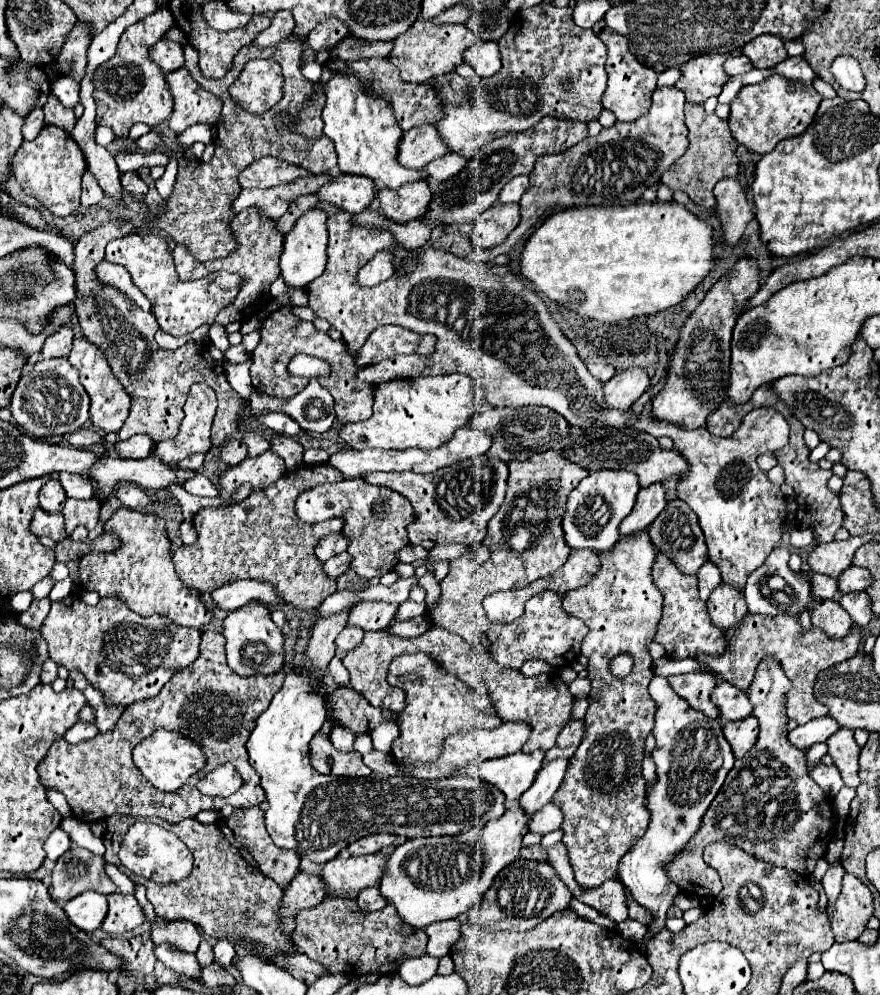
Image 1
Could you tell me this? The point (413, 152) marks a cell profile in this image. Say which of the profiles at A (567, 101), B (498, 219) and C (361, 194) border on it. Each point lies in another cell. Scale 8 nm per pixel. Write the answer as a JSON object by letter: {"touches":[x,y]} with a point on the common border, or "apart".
{"A":{"touches":[441,137]},"B":"apart","C":"apart"}

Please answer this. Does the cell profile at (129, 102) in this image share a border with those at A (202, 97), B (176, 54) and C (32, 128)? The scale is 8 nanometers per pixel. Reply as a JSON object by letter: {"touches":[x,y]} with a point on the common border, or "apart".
{"A":{"touches":[170,95]},"B":{"touches":[151,59]},"C":"apart"}

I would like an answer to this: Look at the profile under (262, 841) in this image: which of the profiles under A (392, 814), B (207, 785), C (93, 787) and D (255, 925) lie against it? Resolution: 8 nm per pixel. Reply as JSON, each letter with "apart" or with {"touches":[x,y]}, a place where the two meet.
{"A":{"touches":[272,840]},"B":"apart","C":{"touches":[249,807]},"D":{"touches":[255,866]}}

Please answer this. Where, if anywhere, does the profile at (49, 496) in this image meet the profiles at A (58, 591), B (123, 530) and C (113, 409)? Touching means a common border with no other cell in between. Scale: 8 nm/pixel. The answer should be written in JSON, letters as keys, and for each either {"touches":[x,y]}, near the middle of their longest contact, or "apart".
{"A":"apart","B":"apart","C":"apart"}

